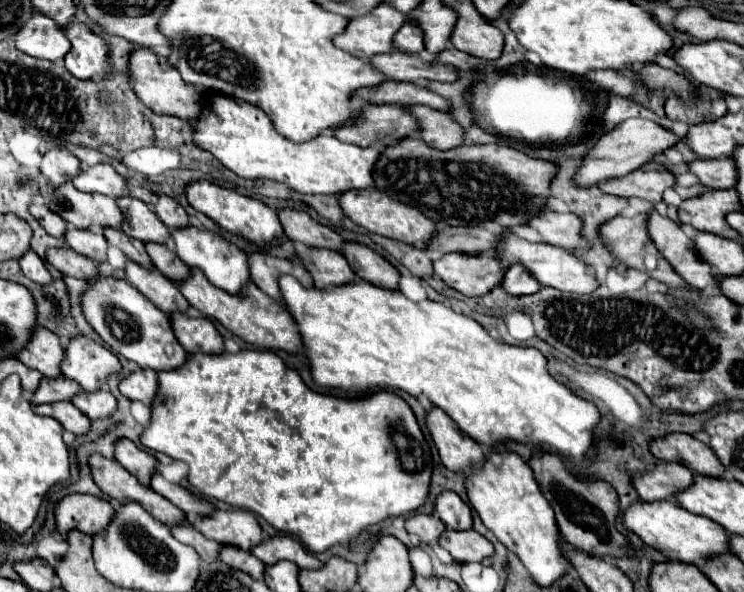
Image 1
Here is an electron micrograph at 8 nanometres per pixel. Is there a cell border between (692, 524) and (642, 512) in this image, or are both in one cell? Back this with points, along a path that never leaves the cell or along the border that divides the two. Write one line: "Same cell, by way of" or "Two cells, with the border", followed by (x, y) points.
Same cell, by way of (678, 533), (654, 523)

